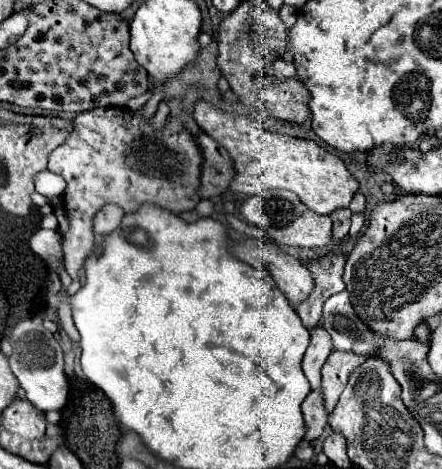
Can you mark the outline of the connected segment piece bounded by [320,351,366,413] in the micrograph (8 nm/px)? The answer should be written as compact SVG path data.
M346 351L330 353L330 357L326 359L326 365L322 367L322 387L320 387L326 413L332 413L332 409L336 407L336 403L342 395L342 389L348 383L350 373L364 361L366 361L364 357L358 357L354 353L346 353Z

